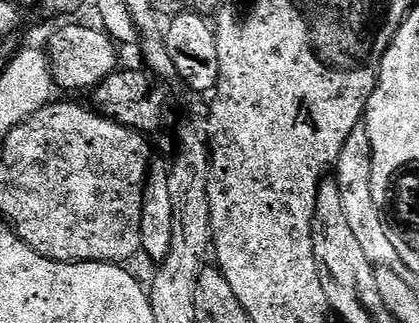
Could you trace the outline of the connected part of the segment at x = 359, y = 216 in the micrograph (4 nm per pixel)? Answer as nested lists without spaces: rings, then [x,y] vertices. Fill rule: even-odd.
[[[366,130],[355,131],[345,142],[333,169],[333,179],[341,190],[341,207],[345,210],[349,230],[353,230],[353,238],[357,238],[361,250],[365,250],[365,258],[369,258],[377,268],[401,266],[401,255],[397,254],[396,247],[389,242],[381,214],[377,212],[377,205],[373,202],[371,139]]]

